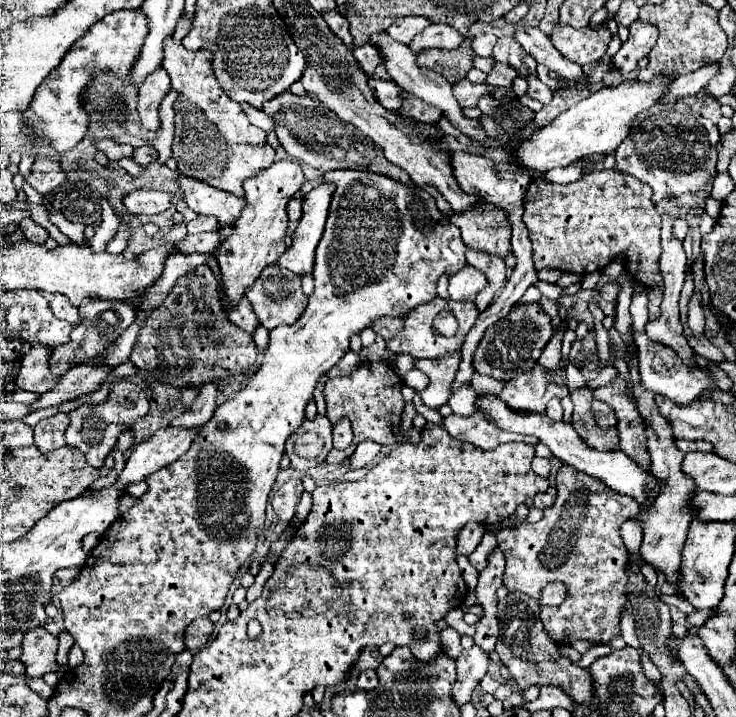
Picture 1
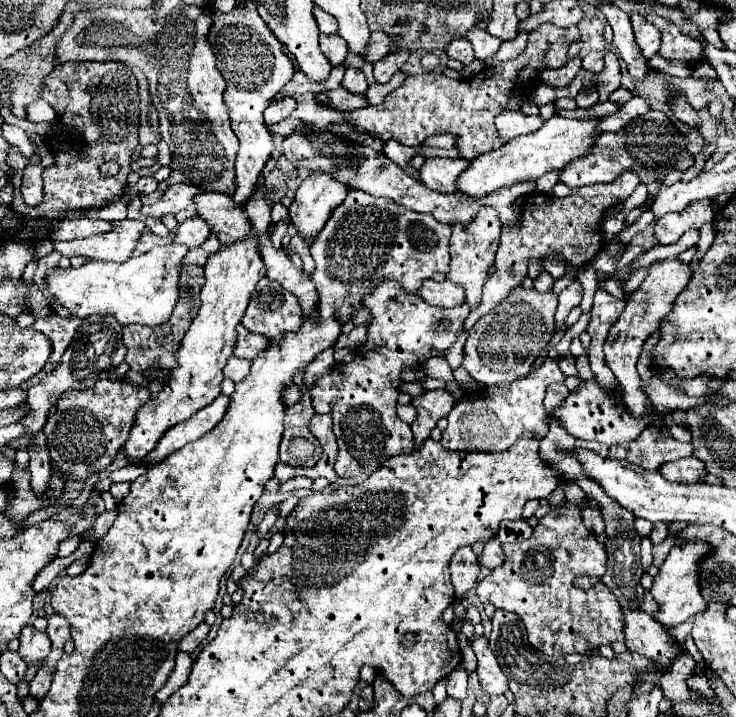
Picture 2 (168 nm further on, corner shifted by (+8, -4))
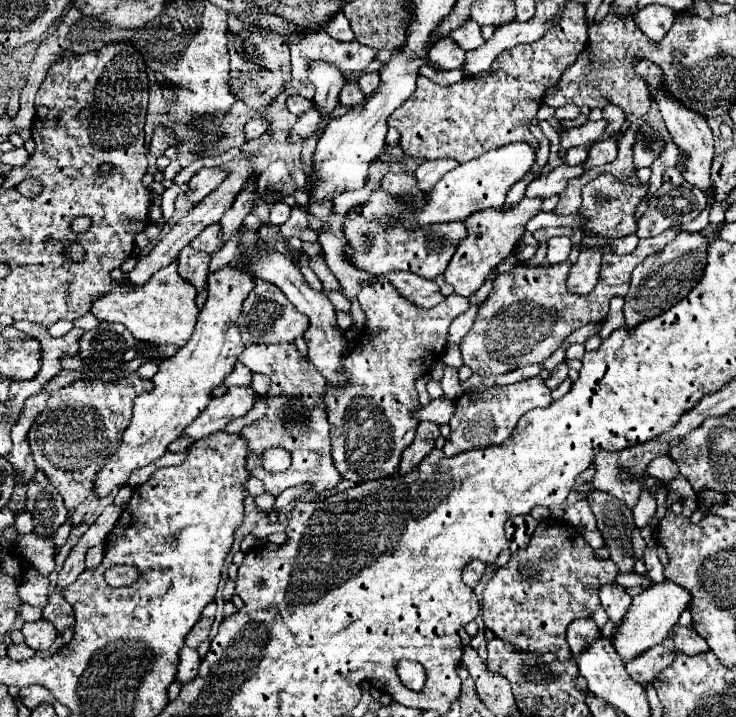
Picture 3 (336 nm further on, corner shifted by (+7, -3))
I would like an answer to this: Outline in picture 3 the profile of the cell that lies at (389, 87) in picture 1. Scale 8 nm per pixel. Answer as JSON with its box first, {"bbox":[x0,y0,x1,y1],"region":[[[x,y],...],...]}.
{"bbox":[287,95,316,116],"region":[[[291,95],[287,99],[287,107],[291,113],[296,116],[300,116],[302,113],[308,111],[311,108],[316,108],[316,103],[314,100],[307,100],[300,95]]]}

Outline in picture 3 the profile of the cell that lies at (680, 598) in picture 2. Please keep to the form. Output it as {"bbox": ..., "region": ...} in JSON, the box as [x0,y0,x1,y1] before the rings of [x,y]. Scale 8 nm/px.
{"bbox":[614,580,692,662],"region":[[[672,580],[652,584],[640,596],[632,598],[632,604],[624,616],[624,622],[616,628],[616,634],[614,634],[614,648],[622,656],[622,660],[628,662],[634,656],[642,654],[644,650],[650,650],[652,646],[660,644],[678,624],[678,618],[682,616],[682,612],[690,608],[690,602],[692,602],[692,594],[688,594],[688,590],[684,590]]]}

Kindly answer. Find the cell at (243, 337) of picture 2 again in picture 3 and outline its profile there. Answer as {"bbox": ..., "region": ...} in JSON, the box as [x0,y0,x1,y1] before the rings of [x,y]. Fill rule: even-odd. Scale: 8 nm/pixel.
{"bbox":[238,344,342,496],"region":[[[254,344],[246,346],[246,350],[238,358],[252,372],[266,374],[272,380],[268,390],[268,412],[262,420],[246,426],[240,434],[248,440],[248,470],[252,476],[260,478],[266,486],[266,492],[278,496],[290,486],[310,482],[314,490],[332,490],[342,476],[332,464],[330,458],[330,424],[326,420],[326,412],[322,406],[322,394],[326,386],[326,378],[312,366],[312,362],[304,360],[294,344]],[[278,446],[290,452],[292,466],[284,472],[268,472],[258,466],[258,458],[262,460],[264,450]]]}

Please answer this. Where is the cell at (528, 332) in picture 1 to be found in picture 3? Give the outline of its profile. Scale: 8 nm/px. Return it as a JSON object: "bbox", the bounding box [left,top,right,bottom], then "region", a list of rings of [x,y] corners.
{"bbox":[460,226,682,376],"region":[[[672,226],[656,238],[640,238],[636,250],[626,256],[618,256],[612,252],[604,254],[600,280],[596,288],[586,296],[570,294],[566,290],[566,278],[572,266],[570,262],[552,264],[548,268],[526,268],[524,264],[518,264],[514,272],[498,276],[494,280],[492,292],[480,304],[472,330],[460,342],[464,364],[478,376],[496,376],[512,372],[526,364],[544,362],[568,334],[588,322],[604,320],[610,300],[614,296],[626,296],[632,270],[640,262],[644,262],[644,258],[648,258],[650,254],[658,254],[668,242],[676,240],[680,232],[682,230],[678,226]]]}

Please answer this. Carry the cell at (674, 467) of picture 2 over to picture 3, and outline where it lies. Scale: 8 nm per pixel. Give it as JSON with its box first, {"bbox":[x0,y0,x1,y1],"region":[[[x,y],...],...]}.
{"bbox":[646,454,678,484],"region":[[[666,454],[666,456],[658,456],[658,458],[654,458],[654,460],[648,464],[646,474],[650,474],[650,476],[658,478],[660,482],[666,482],[666,484],[668,484],[670,480],[676,478],[676,474],[678,474],[678,466],[676,466],[676,462],[672,462],[672,458]]]}

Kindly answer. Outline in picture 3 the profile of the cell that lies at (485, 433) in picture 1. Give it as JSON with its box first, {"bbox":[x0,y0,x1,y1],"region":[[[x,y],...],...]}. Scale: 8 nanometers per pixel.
{"bbox":[444,376,552,456],"region":[[[540,376],[522,380],[512,386],[492,388],[486,392],[466,392],[460,398],[456,398],[456,412],[450,420],[450,436],[444,444],[446,456],[456,456],[460,452],[468,452],[474,448],[488,448],[494,444],[502,444],[512,436],[512,430],[516,428],[518,420],[532,408],[546,408],[552,402],[550,388],[544,384]]]}

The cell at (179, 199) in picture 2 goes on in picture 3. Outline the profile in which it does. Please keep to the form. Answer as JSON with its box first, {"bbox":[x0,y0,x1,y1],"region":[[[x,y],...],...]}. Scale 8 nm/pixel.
{"bbox":[186,168,226,206],"region":[[[202,168],[188,182],[188,192],[186,192],[188,202],[196,206],[200,200],[204,200],[204,196],[214,192],[224,178],[226,178],[226,170],[222,168]]]}

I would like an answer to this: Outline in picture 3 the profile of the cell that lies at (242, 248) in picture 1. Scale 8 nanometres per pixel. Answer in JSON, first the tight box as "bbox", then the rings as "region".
{"bbox":[94,264,254,498],"region":[[[230,264],[208,274],[208,298],[198,314],[194,334],[186,346],[158,364],[158,372],[152,378],[154,388],[134,400],[134,414],[124,430],[122,444],[94,480],[94,492],[100,498],[128,482],[128,476],[134,470],[144,468],[146,464],[164,456],[168,444],[174,442],[182,430],[192,424],[196,416],[200,416],[202,410],[206,410],[208,402],[212,400],[212,390],[224,382],[224,378],[234,370],[238,356],[244,352],[236,322],[240,318],[242,302],[252,290],[254,276]]]}

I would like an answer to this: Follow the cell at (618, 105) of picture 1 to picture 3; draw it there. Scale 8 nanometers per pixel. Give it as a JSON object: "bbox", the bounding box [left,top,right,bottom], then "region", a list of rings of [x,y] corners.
{"bbox":[352,142,538,226],"region":[[[526,142],[508,144],[504,148],[484,152],[476,160],[460,164],[458,168],[450,170],[434,186],[434,190],[428,192],[428,198],[426,198],[426,204],[422,210],[414,210],[404,202],[396,202],[396,198],[386,194],[386,190],[378,188],[378,190],[374,190],[374,194],[370,196],[368,202],[352,208],[352,214],[364,214],[366,218],[390,218],[390,216],[394,216],[394,218],[404,220],[406,226],[426,226],[426,224],[436,224],[436,222],[464,220],[466,216],[470,216],[476,210],[502,206],[510,186],[514,186],[518,180],[522,180],[522,176],[528,174],[528,170],[534,166],[536,152],[538,152],[538,148],[528,146]]]}

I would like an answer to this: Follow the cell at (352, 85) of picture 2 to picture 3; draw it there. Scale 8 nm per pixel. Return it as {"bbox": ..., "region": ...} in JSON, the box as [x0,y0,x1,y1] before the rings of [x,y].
{"bbox":[340,82,364,106],"region":[[[346,82],[342,92],[340,92],[340,104],[346,104],[346,106],[356,106],[364,100],[364,92],[360,90],[360,86],[356,82]]]}

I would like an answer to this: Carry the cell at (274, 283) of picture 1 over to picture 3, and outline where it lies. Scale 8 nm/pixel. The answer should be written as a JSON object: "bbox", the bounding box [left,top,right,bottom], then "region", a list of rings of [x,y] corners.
{"bbox":[238,280,308,344],"region":[[[256,280],[252,294],[248,294],[248,298],[244,300],[238,324],[240,324],[240,336],[244,344],[252,344],[252,342],[278,344],[278,342],[294,342],[296,338],[300,338],[308,328],[308,318],[292,306],[292,302],[282,294],[280,288],[272,286],[270,282]]]}

